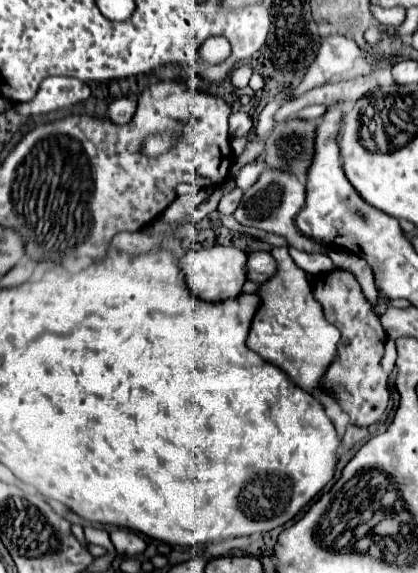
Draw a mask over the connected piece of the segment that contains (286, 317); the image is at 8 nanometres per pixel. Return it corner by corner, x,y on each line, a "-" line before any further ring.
274,247
272,255
278,261
278,273
260,287
258,295
262,297
262,305
254,315
246,345
262,359
280,367
300,389
318,399
334,399
334,393
322,385
322,373
326,373
326,365
334,361
334,353
338,353
336,343
340,333
322,317
322,305
312,297
306,273
292,261
288,249

